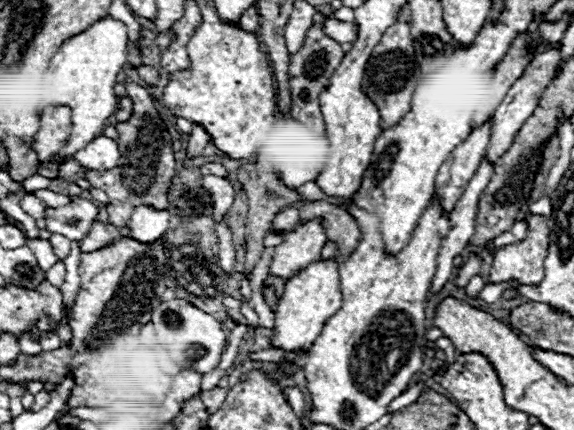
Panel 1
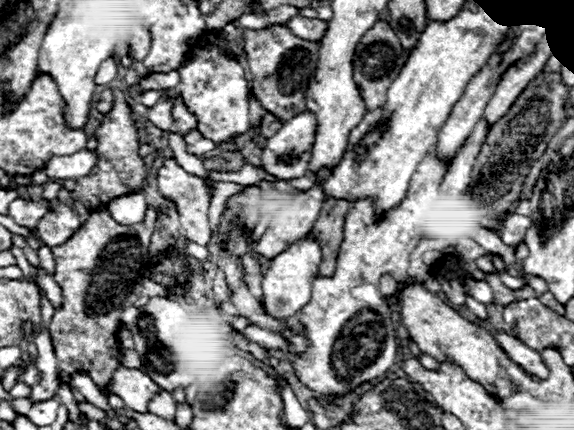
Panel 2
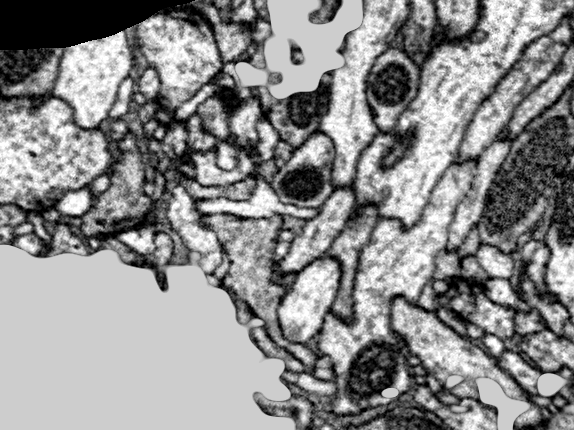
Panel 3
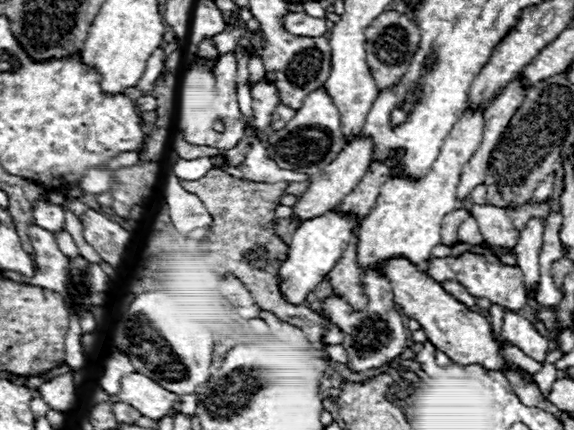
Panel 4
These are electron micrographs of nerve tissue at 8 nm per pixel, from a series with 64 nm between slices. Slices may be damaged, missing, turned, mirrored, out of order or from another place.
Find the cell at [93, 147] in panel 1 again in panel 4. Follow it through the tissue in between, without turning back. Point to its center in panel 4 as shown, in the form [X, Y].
[99, 179]

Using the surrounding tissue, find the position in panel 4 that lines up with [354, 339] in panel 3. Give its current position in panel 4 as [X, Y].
[353, 305]

